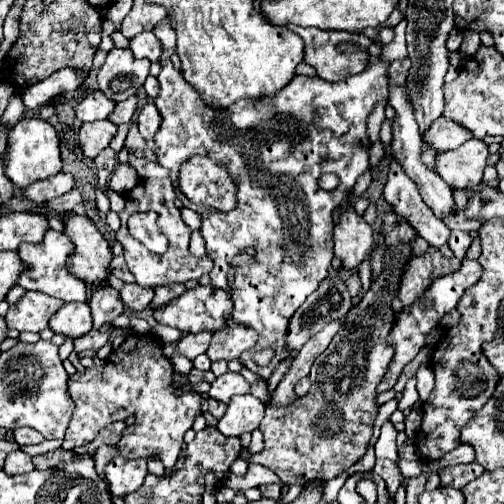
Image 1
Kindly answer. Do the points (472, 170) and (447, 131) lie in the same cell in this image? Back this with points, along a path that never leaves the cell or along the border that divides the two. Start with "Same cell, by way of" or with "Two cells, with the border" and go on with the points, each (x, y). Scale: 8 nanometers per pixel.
Two cells, with the border (439, 153), (447, 152), (448, 150), (456, 150), (456, 148), (459, 148), (460, 146), (462, 146), (462, 144), (465, 144), (468, 140), (473, 139)

